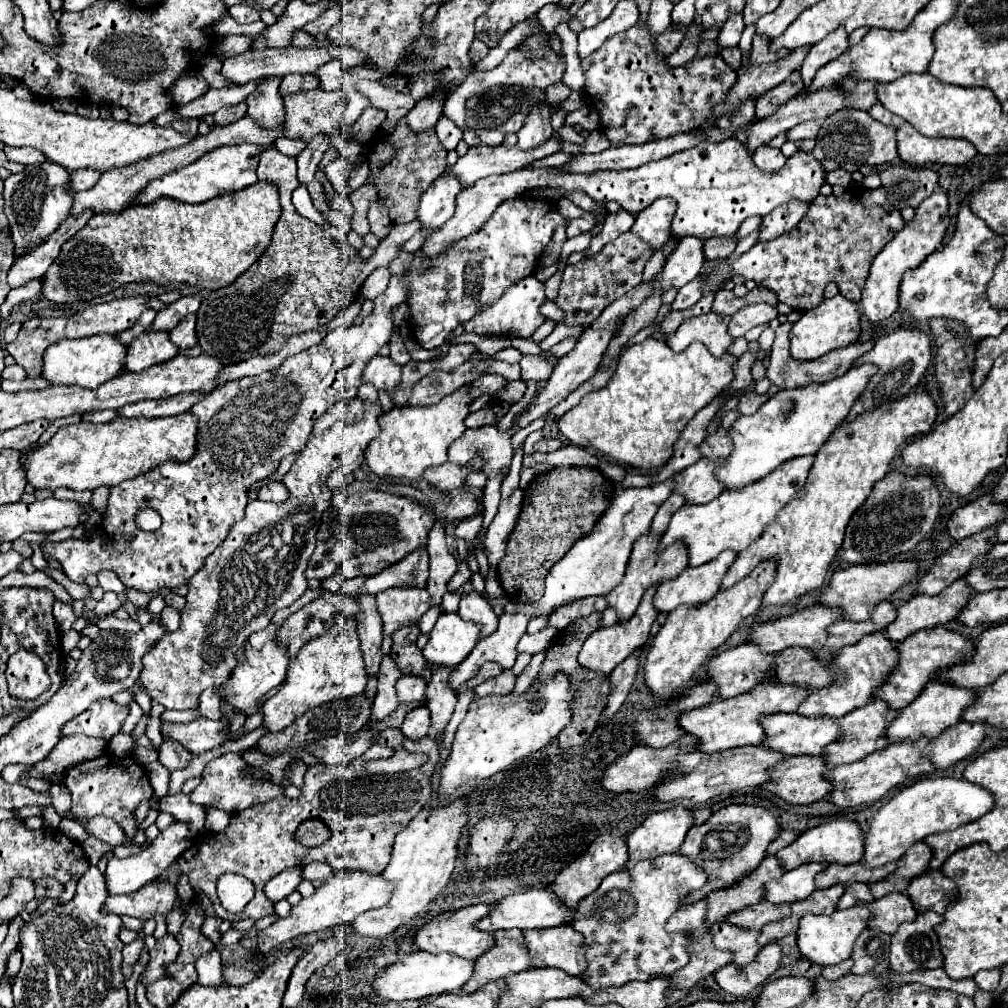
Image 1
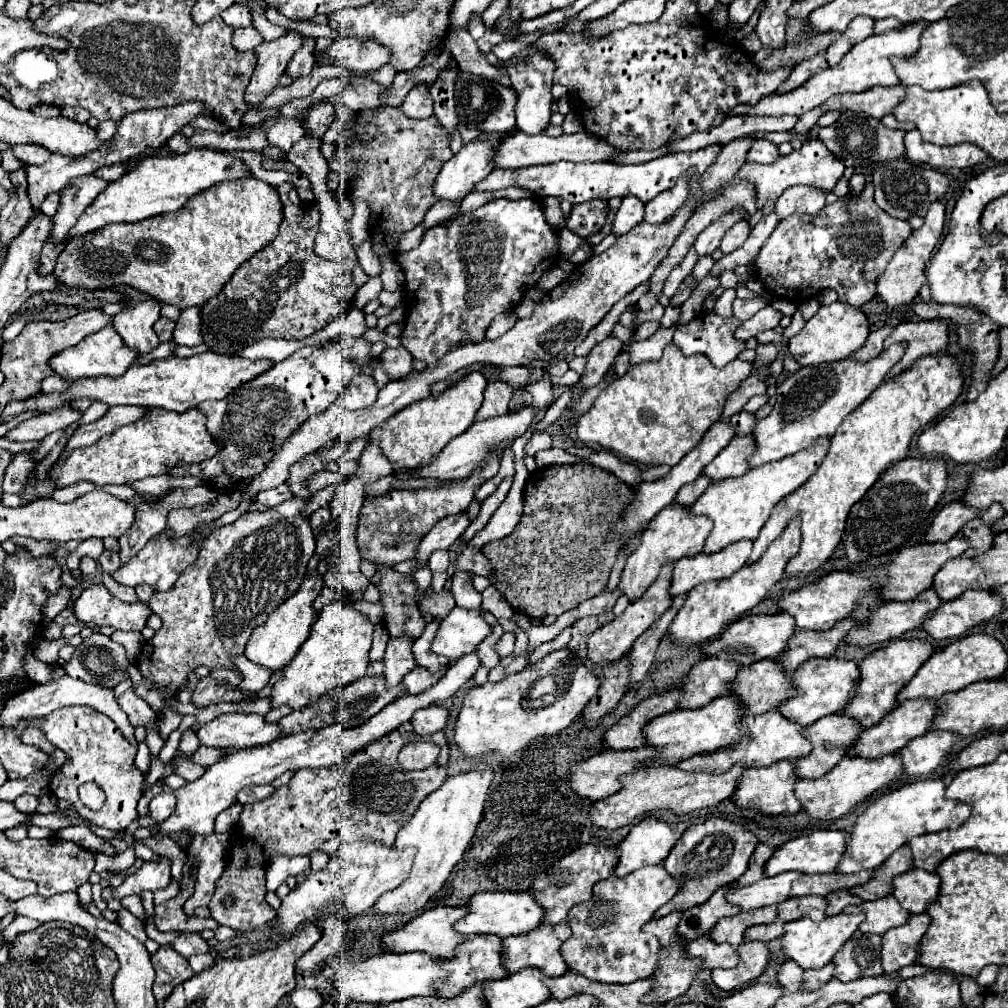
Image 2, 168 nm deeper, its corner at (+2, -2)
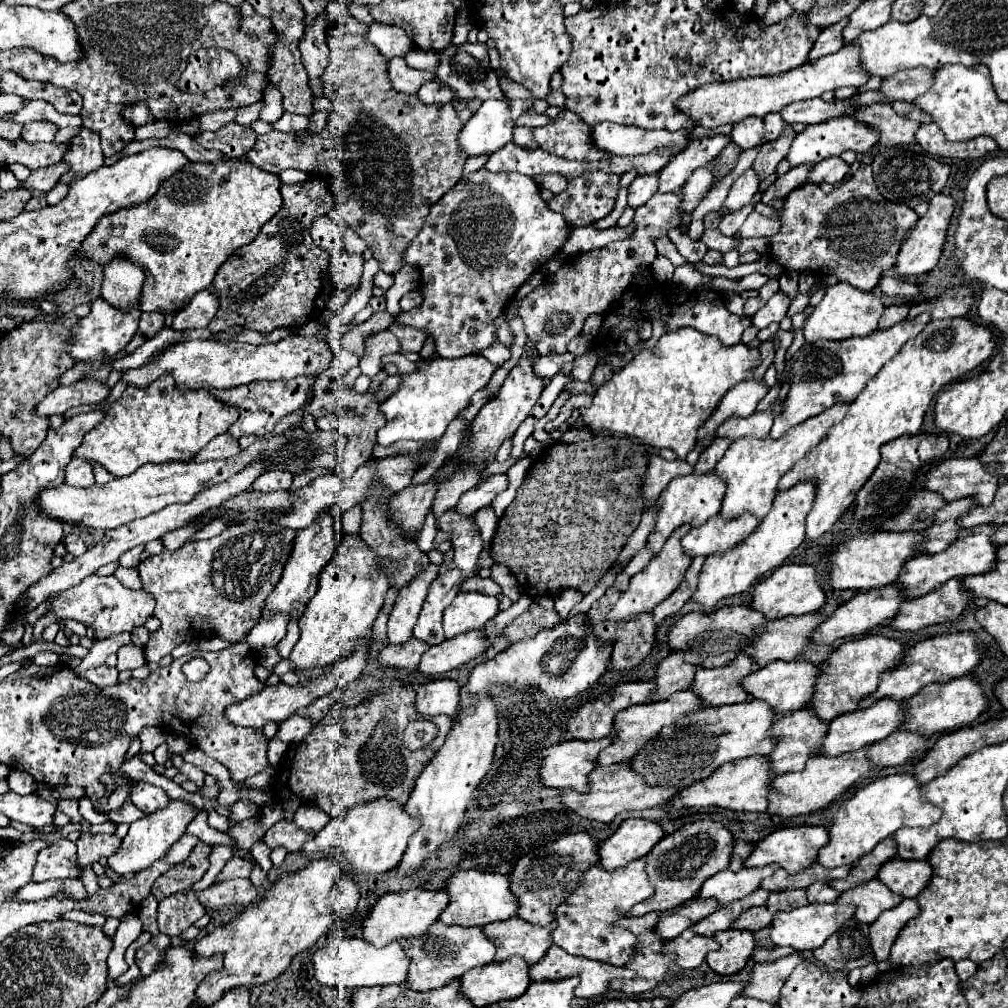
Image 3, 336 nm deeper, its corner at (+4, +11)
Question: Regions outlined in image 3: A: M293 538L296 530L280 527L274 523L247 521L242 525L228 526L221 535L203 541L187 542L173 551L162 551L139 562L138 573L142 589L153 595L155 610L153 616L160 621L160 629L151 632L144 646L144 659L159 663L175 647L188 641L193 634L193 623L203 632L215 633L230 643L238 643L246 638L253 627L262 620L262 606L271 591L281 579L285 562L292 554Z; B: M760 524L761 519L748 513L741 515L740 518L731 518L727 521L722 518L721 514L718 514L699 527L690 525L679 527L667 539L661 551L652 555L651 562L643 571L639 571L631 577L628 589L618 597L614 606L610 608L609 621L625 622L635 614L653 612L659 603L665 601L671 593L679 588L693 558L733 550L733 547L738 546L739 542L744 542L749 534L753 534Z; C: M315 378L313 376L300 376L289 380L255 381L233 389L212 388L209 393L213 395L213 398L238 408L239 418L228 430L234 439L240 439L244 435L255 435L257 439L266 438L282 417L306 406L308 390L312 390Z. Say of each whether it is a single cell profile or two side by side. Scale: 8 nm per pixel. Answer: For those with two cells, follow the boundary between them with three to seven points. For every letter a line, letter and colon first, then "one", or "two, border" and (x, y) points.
A: one
B: two, border (692, 527), (680, 540), (682, 548), (692, 558)
C: one

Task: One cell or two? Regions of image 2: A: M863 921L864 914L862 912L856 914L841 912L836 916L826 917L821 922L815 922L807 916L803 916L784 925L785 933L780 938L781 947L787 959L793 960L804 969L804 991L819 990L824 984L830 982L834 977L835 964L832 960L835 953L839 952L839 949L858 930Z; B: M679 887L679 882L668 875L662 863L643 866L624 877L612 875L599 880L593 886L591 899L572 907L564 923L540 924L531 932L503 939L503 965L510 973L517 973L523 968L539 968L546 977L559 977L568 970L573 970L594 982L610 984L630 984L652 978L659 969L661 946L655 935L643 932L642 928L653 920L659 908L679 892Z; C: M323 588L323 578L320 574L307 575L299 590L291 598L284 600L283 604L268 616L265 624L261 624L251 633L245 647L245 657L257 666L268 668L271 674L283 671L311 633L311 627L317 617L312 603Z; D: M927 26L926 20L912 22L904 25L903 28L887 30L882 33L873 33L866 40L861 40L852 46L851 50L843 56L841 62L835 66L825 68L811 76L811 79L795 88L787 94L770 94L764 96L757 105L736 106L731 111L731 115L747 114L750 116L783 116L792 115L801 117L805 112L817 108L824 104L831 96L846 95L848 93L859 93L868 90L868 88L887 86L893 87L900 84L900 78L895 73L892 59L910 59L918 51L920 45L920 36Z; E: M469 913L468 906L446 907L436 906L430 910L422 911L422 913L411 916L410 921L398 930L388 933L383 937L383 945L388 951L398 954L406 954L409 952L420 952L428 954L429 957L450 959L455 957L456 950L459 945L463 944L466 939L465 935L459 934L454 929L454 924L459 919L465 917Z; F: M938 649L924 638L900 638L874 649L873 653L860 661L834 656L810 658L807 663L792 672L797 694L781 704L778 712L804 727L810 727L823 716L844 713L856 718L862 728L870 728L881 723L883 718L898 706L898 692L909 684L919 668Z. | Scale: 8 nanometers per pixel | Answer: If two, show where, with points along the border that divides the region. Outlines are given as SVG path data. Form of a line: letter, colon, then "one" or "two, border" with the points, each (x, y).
A: two, border (832, 961), (821, 967), (804, 970)
B: two, border (565, 921), (571, 933), (560, 946), (559, 951), (568, 969)
C: one
D: one
E: one
F: two, border (860, 661), (858, 664), (860, 671), (859, 683), (853, 696), (844, 707), (844, 712)

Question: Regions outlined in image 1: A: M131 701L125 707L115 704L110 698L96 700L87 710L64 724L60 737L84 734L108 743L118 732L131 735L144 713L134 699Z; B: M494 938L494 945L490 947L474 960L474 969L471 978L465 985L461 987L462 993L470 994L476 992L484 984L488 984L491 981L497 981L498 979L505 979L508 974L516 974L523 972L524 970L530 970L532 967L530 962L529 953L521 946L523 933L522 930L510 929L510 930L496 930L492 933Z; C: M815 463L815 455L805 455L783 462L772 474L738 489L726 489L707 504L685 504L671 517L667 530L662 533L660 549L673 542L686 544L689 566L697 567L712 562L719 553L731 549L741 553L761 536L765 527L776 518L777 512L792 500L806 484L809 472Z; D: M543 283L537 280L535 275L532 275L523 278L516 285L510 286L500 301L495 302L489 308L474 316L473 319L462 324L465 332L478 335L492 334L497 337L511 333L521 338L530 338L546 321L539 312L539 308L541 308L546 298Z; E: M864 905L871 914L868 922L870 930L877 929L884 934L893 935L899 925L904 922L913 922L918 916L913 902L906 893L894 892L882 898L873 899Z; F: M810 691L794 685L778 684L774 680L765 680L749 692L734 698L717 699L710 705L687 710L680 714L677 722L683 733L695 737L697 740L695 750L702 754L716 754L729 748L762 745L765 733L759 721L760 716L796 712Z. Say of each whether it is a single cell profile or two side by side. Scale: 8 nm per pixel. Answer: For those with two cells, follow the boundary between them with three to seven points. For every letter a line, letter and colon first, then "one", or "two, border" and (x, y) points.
A: two, border (127, 707), (128, 712), (120, 726), (120, 731)
B: one
C: one
D: one
E: one
F: one

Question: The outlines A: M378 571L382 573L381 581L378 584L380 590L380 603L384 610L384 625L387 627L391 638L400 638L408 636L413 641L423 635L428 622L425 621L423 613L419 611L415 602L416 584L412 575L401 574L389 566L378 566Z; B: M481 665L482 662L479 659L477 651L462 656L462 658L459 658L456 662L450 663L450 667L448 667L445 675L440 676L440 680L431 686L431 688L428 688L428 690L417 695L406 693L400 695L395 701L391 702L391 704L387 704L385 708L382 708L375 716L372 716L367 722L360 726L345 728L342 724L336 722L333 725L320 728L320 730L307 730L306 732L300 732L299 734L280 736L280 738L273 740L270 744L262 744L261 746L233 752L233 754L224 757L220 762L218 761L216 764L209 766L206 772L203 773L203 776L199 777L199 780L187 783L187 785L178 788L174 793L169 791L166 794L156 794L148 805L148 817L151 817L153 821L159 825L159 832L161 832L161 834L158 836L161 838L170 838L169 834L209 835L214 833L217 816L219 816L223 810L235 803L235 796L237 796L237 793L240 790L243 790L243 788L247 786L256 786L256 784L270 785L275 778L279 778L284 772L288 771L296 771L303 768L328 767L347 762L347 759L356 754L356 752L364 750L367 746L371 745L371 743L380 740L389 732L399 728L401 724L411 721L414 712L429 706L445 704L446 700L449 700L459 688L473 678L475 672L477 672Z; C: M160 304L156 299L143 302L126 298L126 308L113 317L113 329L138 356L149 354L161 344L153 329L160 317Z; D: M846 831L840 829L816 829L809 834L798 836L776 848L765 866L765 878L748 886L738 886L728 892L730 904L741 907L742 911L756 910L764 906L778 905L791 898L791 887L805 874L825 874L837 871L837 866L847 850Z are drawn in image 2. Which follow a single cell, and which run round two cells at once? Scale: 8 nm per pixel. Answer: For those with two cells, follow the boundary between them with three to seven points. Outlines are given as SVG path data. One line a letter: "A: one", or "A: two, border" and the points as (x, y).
A: one
B: two, border (174, 792), (176, 799), (175, 807), (158, 824)
C: one
D: two, border (804, 874), (798, 870), (788, 870), (775, 875), (766, 875)

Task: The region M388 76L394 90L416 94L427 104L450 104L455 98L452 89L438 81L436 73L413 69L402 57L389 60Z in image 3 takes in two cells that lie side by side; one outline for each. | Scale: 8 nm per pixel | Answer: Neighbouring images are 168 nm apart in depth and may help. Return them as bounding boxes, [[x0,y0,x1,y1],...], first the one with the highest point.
[[388,57,437,95],[416,80,454,104]]

